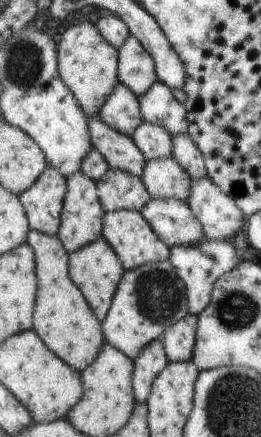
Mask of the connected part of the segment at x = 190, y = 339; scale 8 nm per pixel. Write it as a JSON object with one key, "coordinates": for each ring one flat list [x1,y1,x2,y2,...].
{"coordinates":[[186,315,164,332,162,344,169,363,192,360,196,342,197,316]]}

